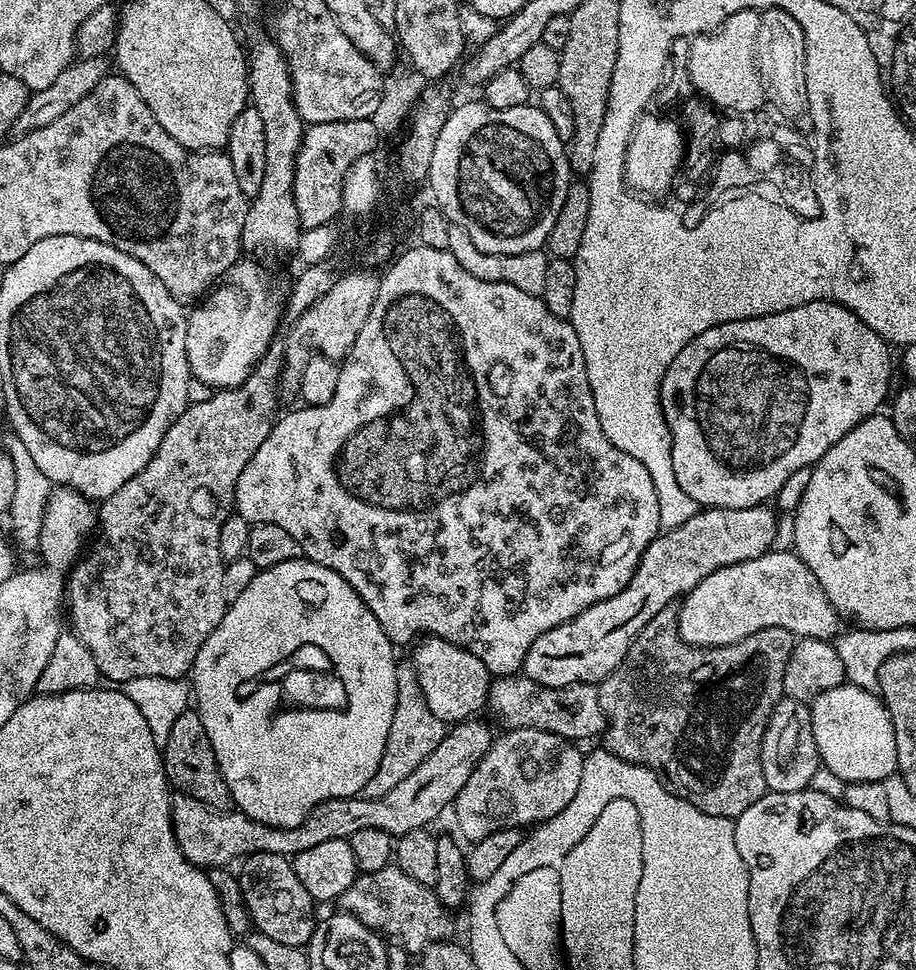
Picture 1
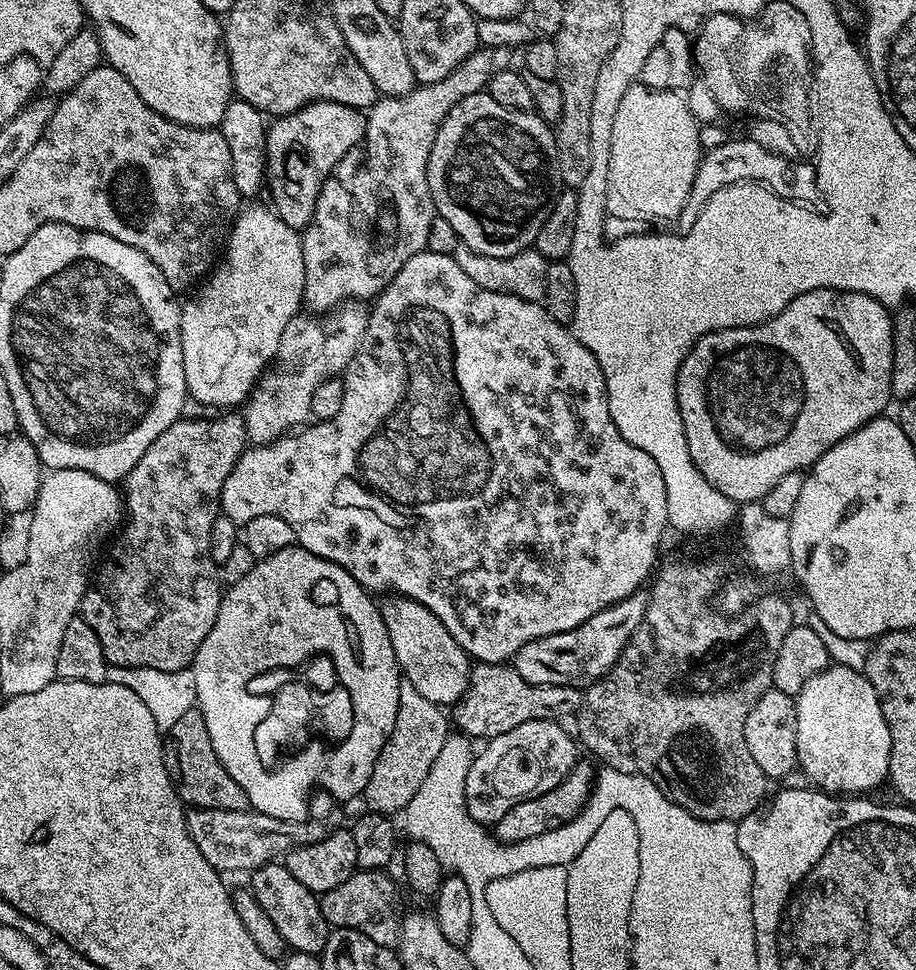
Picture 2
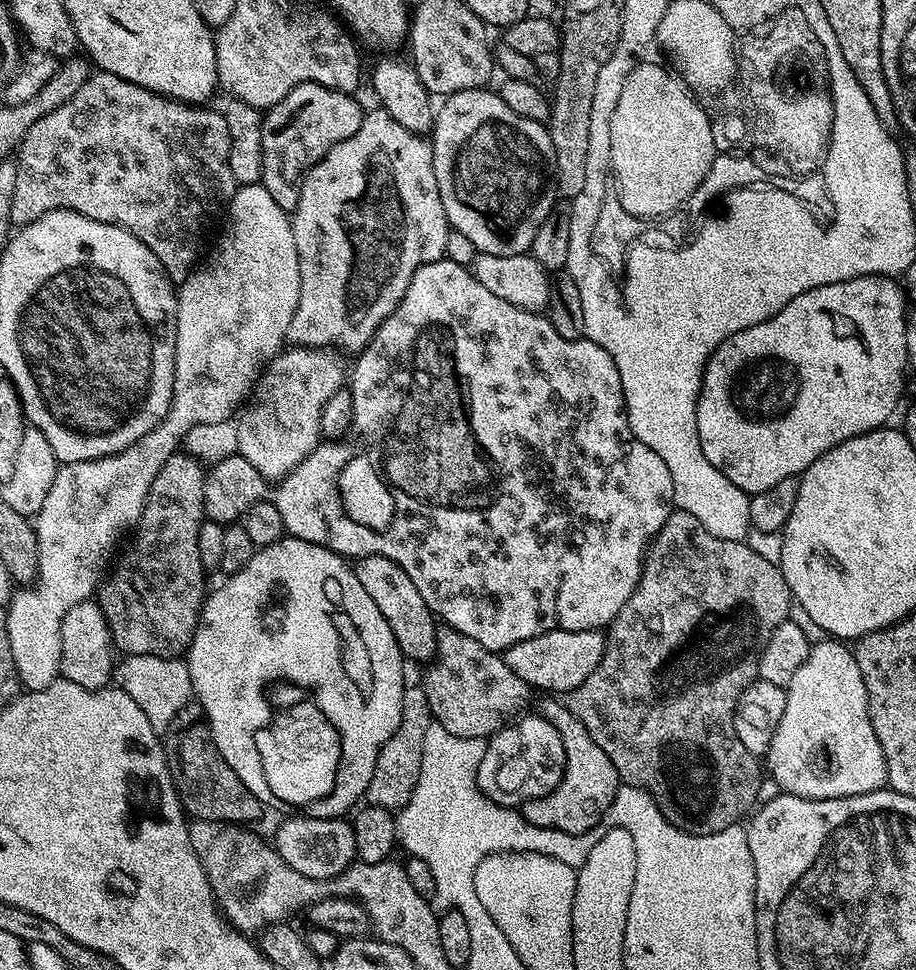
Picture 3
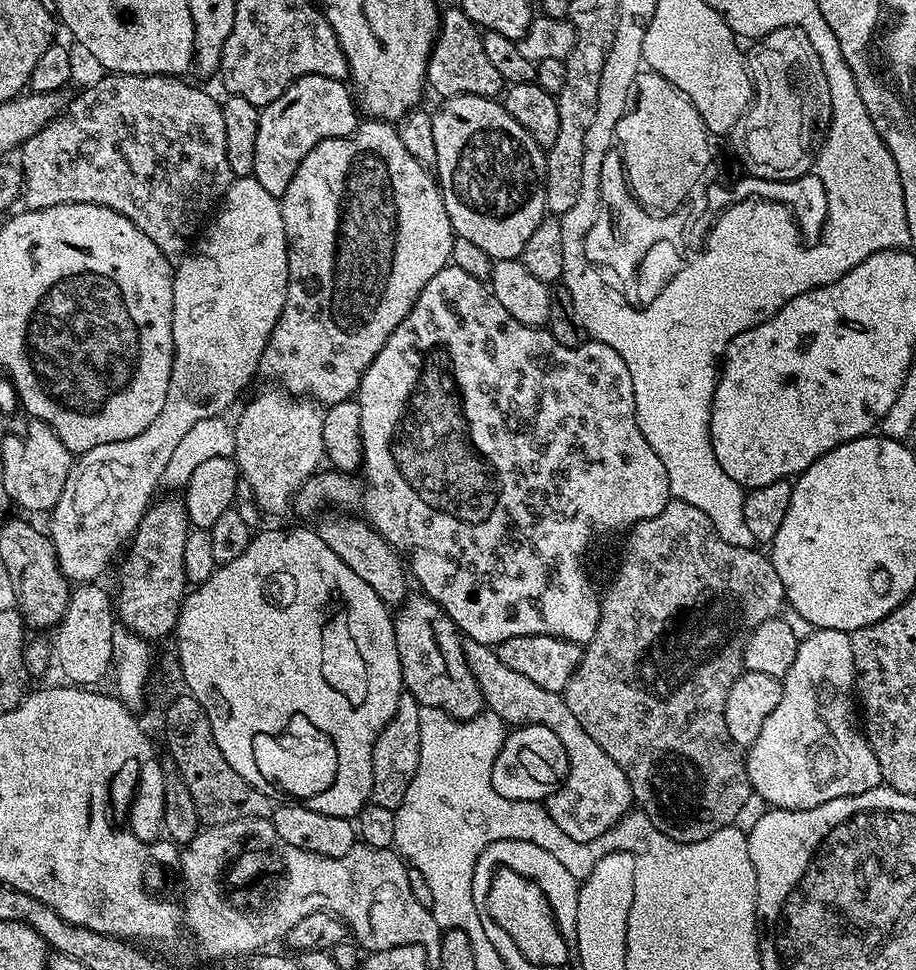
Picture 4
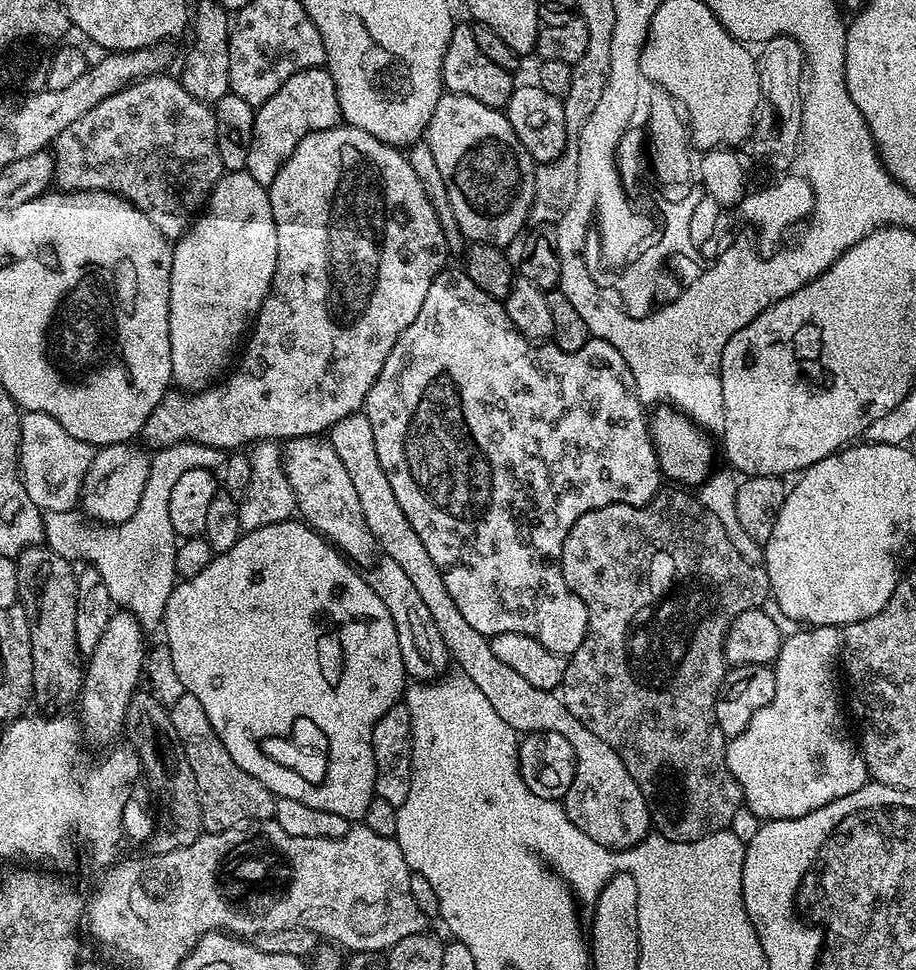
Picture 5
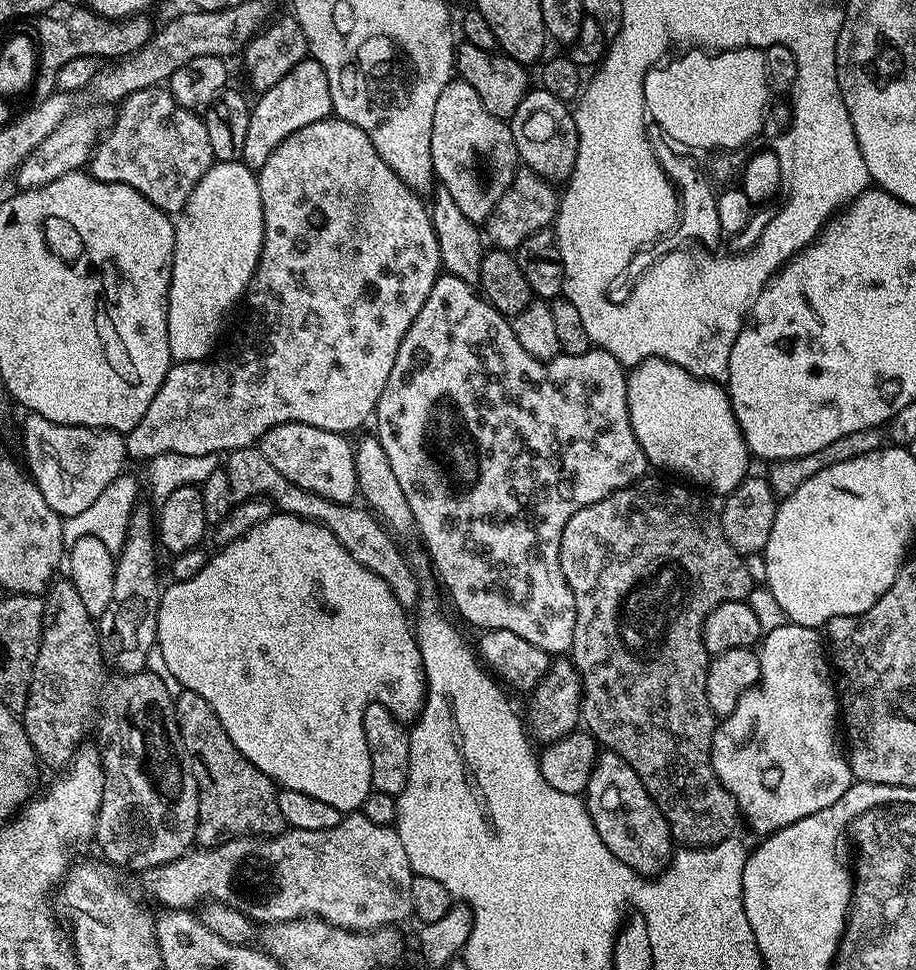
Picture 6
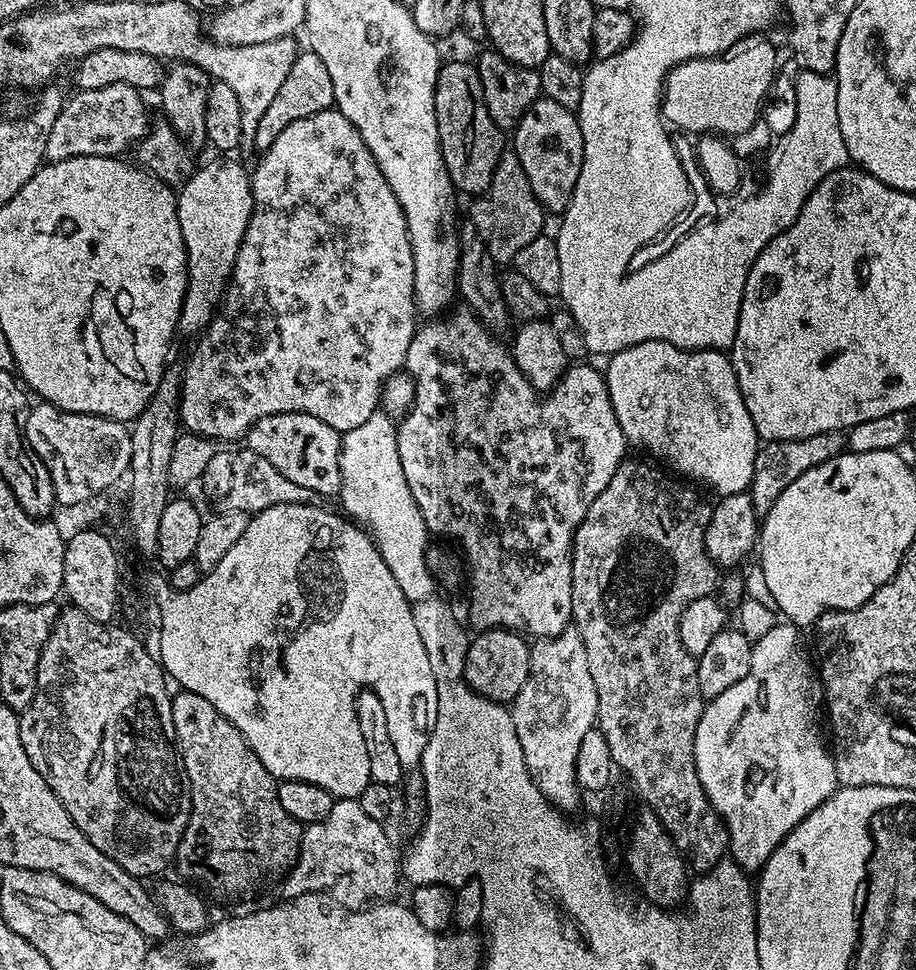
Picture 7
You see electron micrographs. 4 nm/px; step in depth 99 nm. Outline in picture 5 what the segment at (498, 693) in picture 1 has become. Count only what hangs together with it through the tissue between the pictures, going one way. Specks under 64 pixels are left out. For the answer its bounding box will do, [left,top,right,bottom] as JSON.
[366,558,450,682]

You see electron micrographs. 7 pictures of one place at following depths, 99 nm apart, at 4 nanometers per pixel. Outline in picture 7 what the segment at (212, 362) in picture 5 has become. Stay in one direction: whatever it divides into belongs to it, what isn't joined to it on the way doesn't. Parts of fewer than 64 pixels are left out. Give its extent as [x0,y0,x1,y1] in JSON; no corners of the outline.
[176,158,252,333]

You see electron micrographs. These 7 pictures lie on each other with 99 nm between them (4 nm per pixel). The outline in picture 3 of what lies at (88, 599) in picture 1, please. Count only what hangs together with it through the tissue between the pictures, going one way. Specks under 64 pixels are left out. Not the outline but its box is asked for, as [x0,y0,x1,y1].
[98,450,206,658]

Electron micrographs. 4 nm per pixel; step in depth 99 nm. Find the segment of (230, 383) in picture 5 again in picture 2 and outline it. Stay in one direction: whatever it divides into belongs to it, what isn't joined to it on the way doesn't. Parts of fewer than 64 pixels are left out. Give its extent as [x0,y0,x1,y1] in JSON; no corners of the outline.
[300,47,513,314]

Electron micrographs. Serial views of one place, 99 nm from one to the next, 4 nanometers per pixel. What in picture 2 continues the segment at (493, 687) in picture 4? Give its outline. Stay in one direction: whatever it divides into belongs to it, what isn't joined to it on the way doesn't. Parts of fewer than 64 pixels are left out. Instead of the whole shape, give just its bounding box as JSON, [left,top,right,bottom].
[494,762,598,846]

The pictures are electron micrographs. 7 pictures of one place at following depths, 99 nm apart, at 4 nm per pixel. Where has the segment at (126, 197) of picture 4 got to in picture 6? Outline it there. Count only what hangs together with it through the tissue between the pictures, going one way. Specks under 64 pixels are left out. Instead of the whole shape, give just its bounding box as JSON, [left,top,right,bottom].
[90,86,213,214]

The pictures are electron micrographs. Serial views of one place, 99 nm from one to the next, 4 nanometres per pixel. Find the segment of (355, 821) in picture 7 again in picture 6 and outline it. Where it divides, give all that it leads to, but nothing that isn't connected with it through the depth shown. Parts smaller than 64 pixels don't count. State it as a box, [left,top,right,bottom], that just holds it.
[146,814,413,932]

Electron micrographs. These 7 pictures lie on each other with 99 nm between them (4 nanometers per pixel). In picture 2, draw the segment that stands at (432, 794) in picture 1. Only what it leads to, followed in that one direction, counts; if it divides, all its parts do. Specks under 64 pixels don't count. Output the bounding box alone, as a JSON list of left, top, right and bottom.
[186,797,338,874]

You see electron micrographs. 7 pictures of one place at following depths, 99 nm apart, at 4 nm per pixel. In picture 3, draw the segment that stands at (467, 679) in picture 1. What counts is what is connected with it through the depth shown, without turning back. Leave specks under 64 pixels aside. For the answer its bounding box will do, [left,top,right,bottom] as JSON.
[354,556,438,661]

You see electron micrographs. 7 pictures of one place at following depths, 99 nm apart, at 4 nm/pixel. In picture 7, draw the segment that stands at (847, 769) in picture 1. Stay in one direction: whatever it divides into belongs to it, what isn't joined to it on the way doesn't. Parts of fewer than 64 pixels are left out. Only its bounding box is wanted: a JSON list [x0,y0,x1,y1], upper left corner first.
[694,622,838,874]

